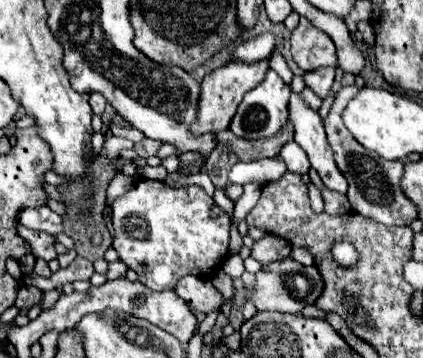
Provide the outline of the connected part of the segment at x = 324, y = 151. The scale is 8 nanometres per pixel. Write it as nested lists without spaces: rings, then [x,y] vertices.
[[[292,93],[290,97],[290,121],[294,123],[294,141],[306,151],[310,165],[318,171],[324,187],[346,193],[348,183],[340,169],[336,167],[332,149],[328,147],[326,133],[322,119],[316,111],[312,111],[308,105],[302,103],[298,93]]]

